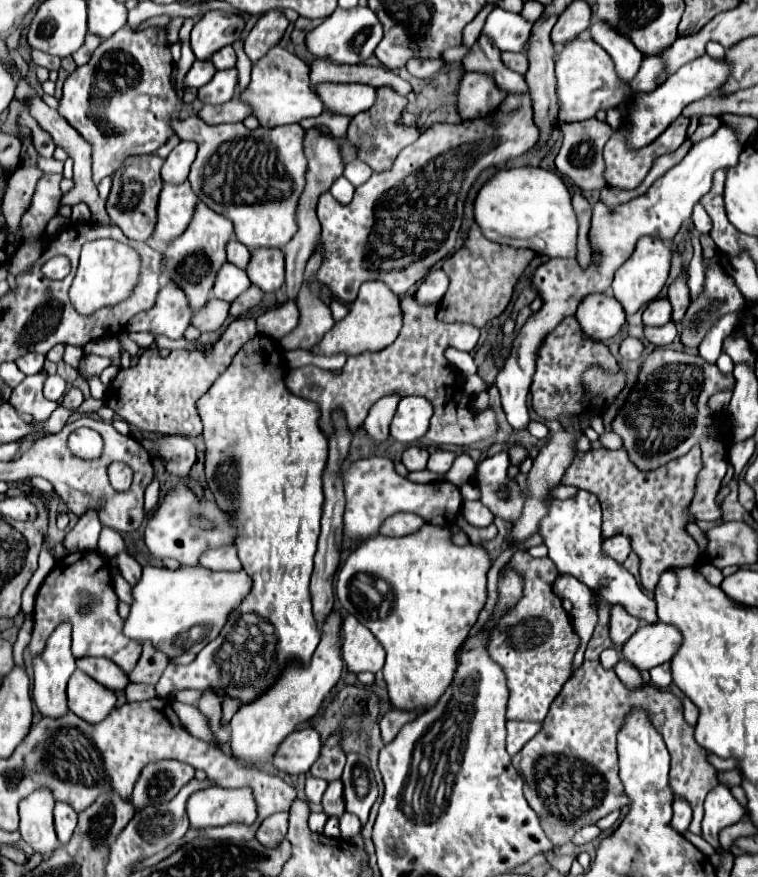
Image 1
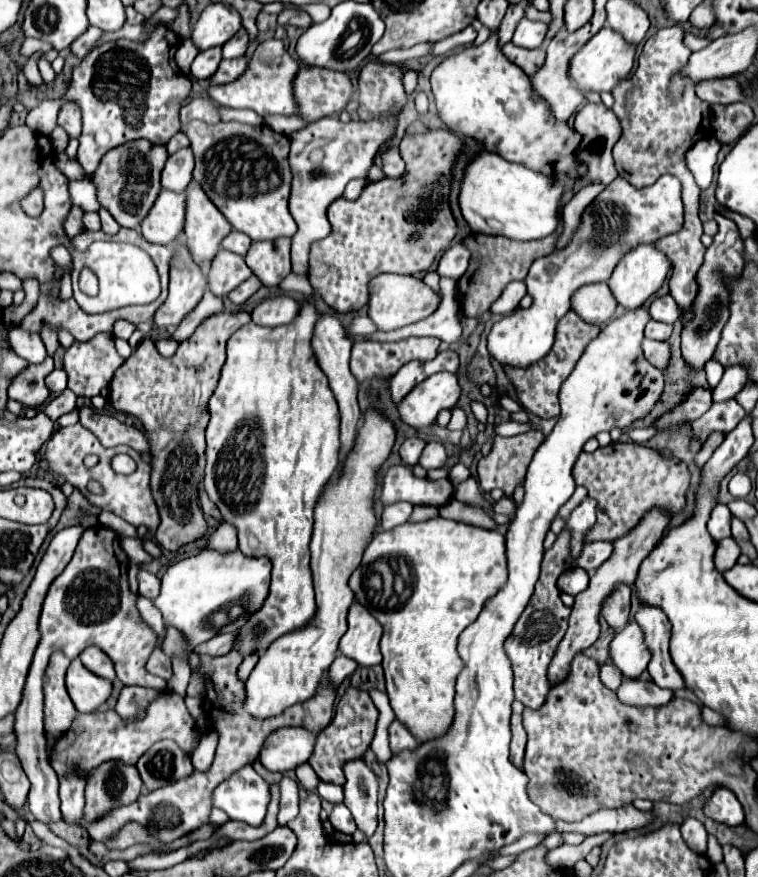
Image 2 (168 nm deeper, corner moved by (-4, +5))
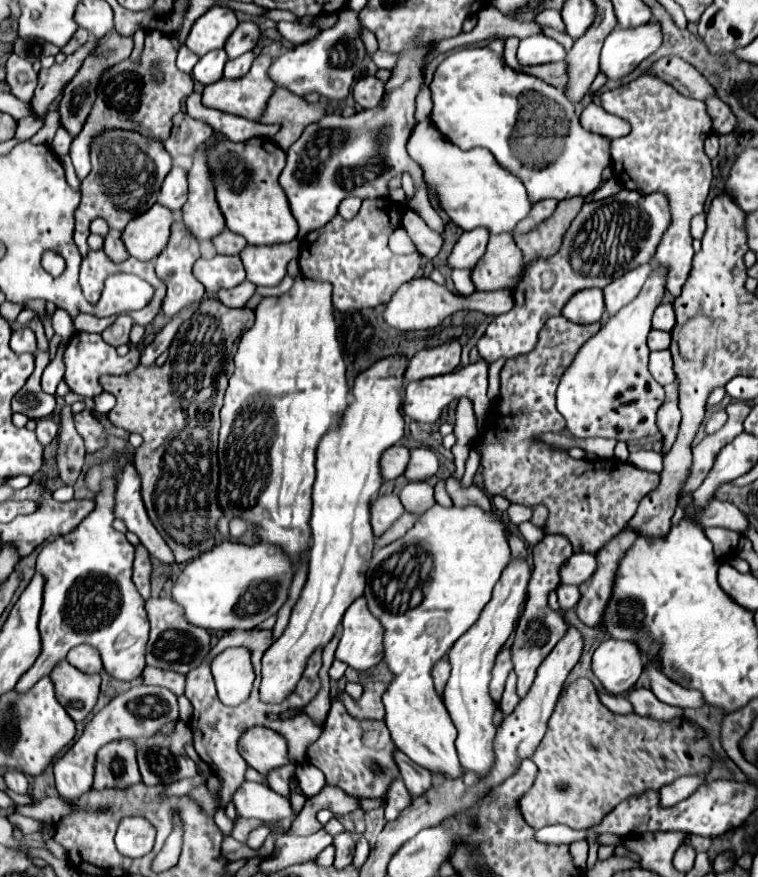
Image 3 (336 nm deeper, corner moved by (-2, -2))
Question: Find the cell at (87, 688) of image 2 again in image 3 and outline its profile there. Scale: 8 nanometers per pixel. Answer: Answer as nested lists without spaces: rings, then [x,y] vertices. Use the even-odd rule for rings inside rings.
[[[65,659],[53,667],[49,677],[55,685],[55,695],[61,707],[73,721],[83,721],[97,703],[101,677],[97,673],[83,673]]]

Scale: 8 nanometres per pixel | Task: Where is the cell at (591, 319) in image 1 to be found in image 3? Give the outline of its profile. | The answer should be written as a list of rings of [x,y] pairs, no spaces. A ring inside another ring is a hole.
[[[585,289],[577,291],[561,309],[561,315],[573,323],[595,323],[601,319],[605,311],[603,291],[601,289]]]

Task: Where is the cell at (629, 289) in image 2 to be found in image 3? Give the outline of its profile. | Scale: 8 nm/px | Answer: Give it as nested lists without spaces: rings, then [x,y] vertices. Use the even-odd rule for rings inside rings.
[[[647,263],[647,265],[641,265],[633,271],[629,271],[629,273],[625,273],[623,277],[615,279],[613,283],[609,283],[603,289],[605,311],[609,315],[615,315],[619,309],[623,309],[627,303],[631,303],[639,295],[639,291],[641,291],[645,279],[649,277],[649,273],[651,273],[651,265]]]

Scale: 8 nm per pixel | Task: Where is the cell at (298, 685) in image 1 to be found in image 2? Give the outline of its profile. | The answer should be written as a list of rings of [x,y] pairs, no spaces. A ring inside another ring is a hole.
[[[373,410],[365,414],[365,422],[357,432],[357,442],[347,456],[347,462],[343,464],[347,466],[347,470],[343,470],[343,478],[339,478],[335,486],[327,484],[325,494],[315,508],[315,528],[311,538],[311,572],[317,598],[317,616],[313,618],[311,626],[285,634],[283,638],[279,638],[279,642],[273,642],[271,648],[267,648],[267,654],[259,658],[245,684],[245,710],[251,718],[275,718],[283,714],[289,706],[313,698],[317,694],[315,690],[319,690],[319,684],[323,682],[323,674],[331,668],[337,656],[341,636],[347,632],[347,612],[353,604],[353,592],[347,582],[353,568],[359,566],[367,542],[373,538],[375,476],[387,460],[395,442],[393,424]]]

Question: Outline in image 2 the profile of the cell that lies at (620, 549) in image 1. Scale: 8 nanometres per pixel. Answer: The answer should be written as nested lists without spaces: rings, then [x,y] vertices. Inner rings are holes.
[[[599,540],[599,542],[589,542],[585,548],[583,548],[583,554],[579,556],[579,562],[577,566],[585,568],[589,574],[599,568],[609,556],[613,554],[613,542],[605,542],[605,540]]]

